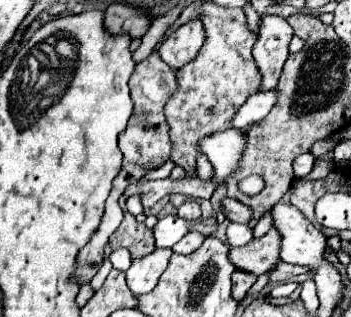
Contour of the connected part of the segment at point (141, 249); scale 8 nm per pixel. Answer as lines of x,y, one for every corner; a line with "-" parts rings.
125,196
119,198
119,204
121,204
123,210
125,210
125,218
123,218
123,222
119,224
117,232
113,234
111,248
113,248
113,250
117,250
117,248
127,248
133,258
143,258
143,256
147,256
147,254
151,254
151,252
155,250
153,232
151,232
145,224
139,224
139,222
135,220
135,216
127,212
125,200
127,200

